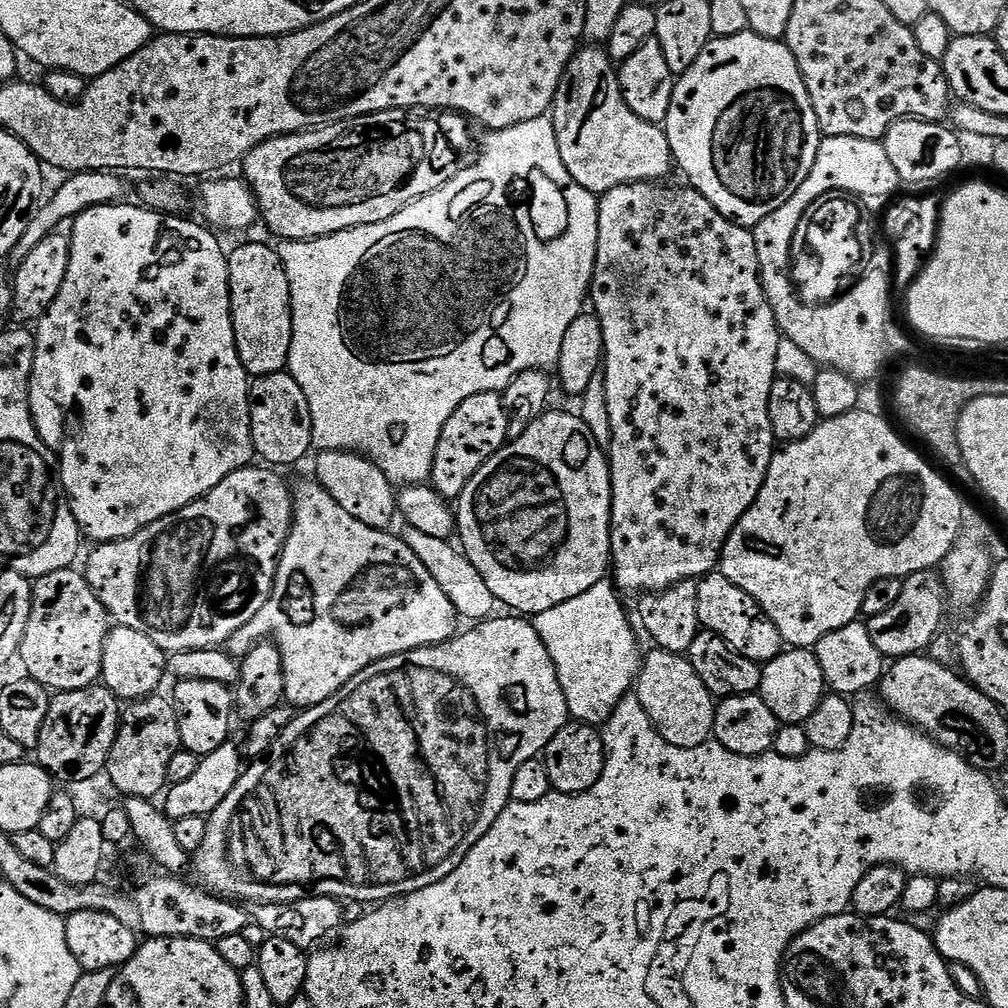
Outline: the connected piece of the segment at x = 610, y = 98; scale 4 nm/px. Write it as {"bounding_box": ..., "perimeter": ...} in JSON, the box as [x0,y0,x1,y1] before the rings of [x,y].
{"bounding_box":[550,47,674,194],"perimeter":[[[581,47],[566,66],[556,91],[556,100],[550,109],[550,119],[558,138],[558,150],[562,154],[562,162],[566,162],[566,170],[570,170],[570,178],[574,178],[578,186],[597,194],[609,192],[623,184],[663,181],[664,175],[674,168],[670,142],[663,127],[648,124],[641,116],[634,114],[630,106],[626,106],[617,65],[603,47],[588,47],[592,48]]]}

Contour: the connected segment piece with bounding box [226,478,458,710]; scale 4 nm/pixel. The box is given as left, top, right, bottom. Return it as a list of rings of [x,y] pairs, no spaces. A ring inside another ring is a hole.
[[[308,478],[295,485],[294,519],[280,555],[274,590],[266,606],[262,606],[262,610],[258,610],[258,614],[228,640],[227,651],[243,658],[256,644],[275,642],[282,654],[285,701],[293,709],[307,710],[331,700],[335,692],[346,688],[372,664],[419,648],[445,644],[458,632],[454,602],[446,590],[438,586],[434,574],[426,570],[422,558],[410,550],[404,539],[392,534],[383,528],[371,528],[366,522],[358,522],[354,514],[346,514],[346,510],[342,510],[315,479]]]

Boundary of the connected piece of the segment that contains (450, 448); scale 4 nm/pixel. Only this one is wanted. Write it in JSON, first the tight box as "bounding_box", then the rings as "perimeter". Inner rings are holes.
{"bounding_box":[430,392,508,498],"perimeter":[[[479,392],[474,398],[466,398],[458,410],[446,422],[442,438],[438,438],[438,450],[434,454],[434,466],[430,483],[445,498],[458,498],[462,490],[478,474],[478,470],[498,449],[504,447],[508,435],[508,411],[499,392]]]}

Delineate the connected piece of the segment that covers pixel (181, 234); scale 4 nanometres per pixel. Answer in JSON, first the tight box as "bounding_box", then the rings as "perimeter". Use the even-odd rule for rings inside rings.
{"bounding_box":[30,202,254,544],"perimeter":[[[117,202],[96,205],[93,208],[85,210],[80,216],[77,216],[76,219],[71,221],[70,266],[66,266],[66,279],[62,282],[62,290],[58,290],[58,298],[54,298],[54,302],[50,306],[48,313],[35,325],[36,353],[34,354],[34,370],[30,374],[30,414],[34,418],[34,426],[38,430],[38,434],[42,438],[44,445],[56,456],[60,474],[60,486],[63,488],[64,494],[68,498],[68,505],[74,514],[74,518],[78,522],[81,533],[83,533],[87,539],[89,536],[92,542],[99,542],[102,544],[109,544],[111,540],[130,538],[134,534],[138,534],[138,530],[142,530],[154,522],[158,522],[162,518],[166,518],[170,514],[174,514],[178,510],[190,506],[190,502],[202,498],[210,490],[214,490],[214,486],[218,486],[218,482],[222,482],[230,474],[237,472],[239,468],[249,467],[254,460],[252,423],[250,422],[250,406],[252,405],[250,399],[250,377],[248,371],[242,366],[242,358],[238,358],[238,346],[234,338],[232,303],[230,302],[230,270],[228,269],[226,248],[223,248],[223,246],[216,241],[217,233],[209,230],[203,223],[200,223],[201,225],[195,224],[192,220],[184,220],[188,218],[185,218],[183,215],[169,216],[163,212],[154,212],[151,208],[143,206],[137,206],[137,208],[135,208],[132,204],[124,203],[125,202]]]}

